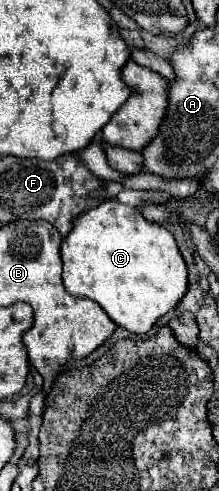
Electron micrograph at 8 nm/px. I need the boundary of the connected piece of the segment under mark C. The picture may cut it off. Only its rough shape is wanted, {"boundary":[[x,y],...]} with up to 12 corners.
{"boundary":[[106,200],[62,240],[68,294],[146,334],[180,302],[172,232]]}

